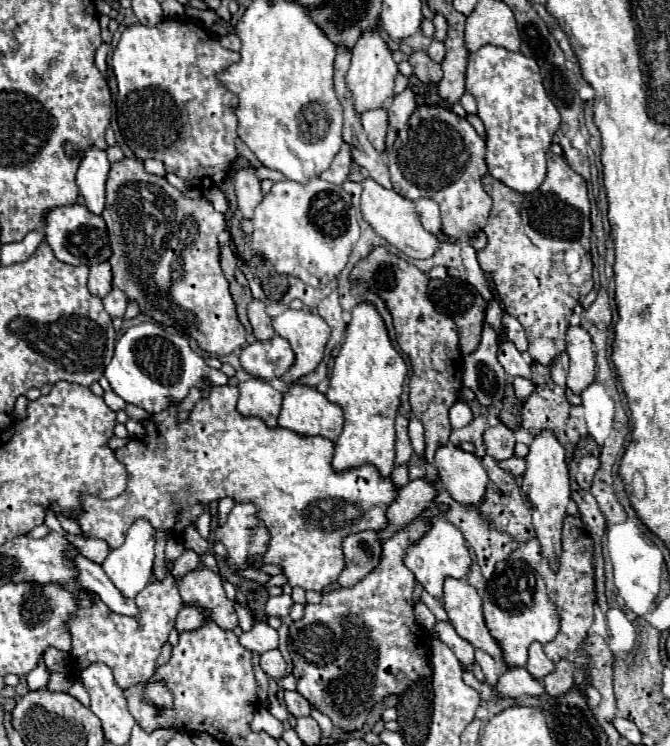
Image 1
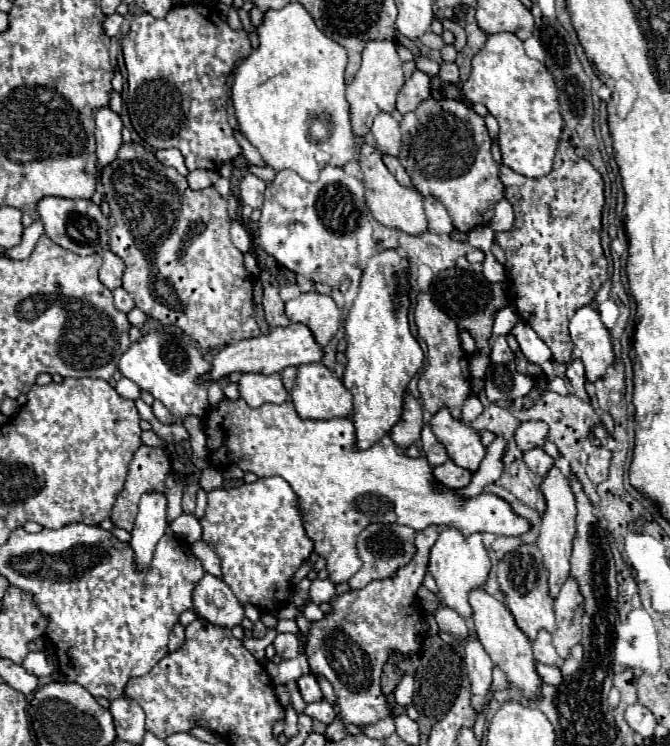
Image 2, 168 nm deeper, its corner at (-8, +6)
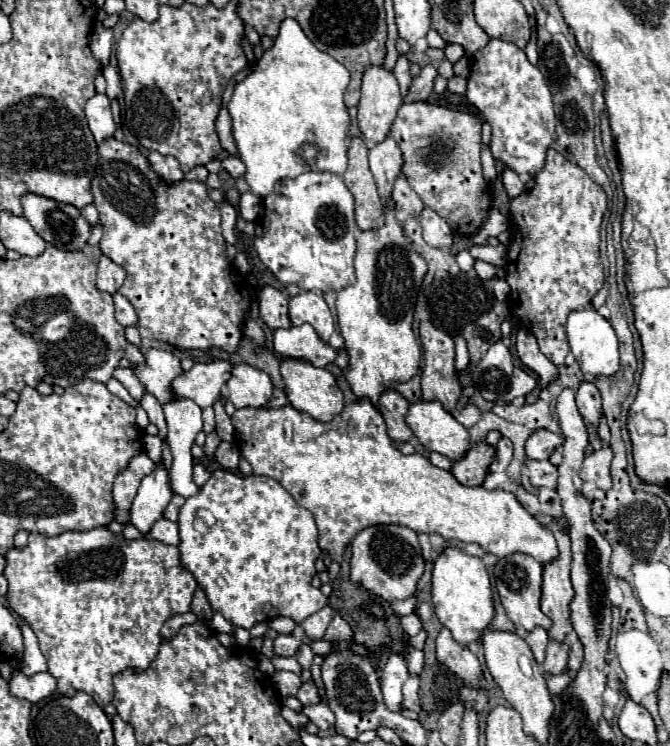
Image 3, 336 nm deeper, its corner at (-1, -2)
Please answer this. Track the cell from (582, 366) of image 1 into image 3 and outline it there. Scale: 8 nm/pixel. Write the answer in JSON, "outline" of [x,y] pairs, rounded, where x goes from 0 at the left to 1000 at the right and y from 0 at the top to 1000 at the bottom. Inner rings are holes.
{"outline":[[[888,413],[879,416],[858,416],[846,426],[846,450],[852,472],[861,480],[870,501],[879,507],[891,504],[912,504],[924,496],[924,456],[921,448],[906,426],[900,426]]]}

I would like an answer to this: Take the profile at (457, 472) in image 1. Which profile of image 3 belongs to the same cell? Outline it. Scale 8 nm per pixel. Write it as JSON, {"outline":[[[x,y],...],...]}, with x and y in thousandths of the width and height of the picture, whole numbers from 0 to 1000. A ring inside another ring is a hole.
{"outline":[[[625,536],[610,544],[607,568],[625,592],[673,617],[685,617],[703,601],[700,579],[655,539]]]}

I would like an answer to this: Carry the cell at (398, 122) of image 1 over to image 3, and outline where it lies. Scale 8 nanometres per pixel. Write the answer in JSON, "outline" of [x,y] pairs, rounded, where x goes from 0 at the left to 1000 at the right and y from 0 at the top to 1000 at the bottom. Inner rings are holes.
{"outline":[[[637,86],[628,91],[628,99],[616,107],[613,118],[610,118],[610,126],[604,129],[604,137],[631,137],[640,131],[643,121],[646,121],[646,110],[649,110],[649,102],[652,102],[652,91],[646,86]]]}

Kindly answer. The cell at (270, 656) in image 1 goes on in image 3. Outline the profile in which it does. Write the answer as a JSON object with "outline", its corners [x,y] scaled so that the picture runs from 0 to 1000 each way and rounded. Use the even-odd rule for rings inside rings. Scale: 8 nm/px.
{"outline":[[[440,842],[434,850],[416,850],[410,858],[410,877],[416,879],[440,879],[446,866],[455,861],[452,842]]]}

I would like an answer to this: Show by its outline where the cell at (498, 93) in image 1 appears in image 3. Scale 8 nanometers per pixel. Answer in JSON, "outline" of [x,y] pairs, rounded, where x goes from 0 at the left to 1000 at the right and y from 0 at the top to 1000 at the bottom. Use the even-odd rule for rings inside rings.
{"outline":[[[736,51],[703,78],[697,134],[712,142],[733,166],[733,204],[772,233],[801,236],[813,220],[813,204],[828,188],[828,150],[822,123],[810,99],[796,88],[784,70],[763,56]]]}

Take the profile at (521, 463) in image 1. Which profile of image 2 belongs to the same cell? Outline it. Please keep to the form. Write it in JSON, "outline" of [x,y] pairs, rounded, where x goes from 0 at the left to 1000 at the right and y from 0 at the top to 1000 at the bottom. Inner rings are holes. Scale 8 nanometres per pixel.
{"outline":[[[794,601],[794,603],[788,603],[788,606],[782,609],[782,619],[785,619],[785,625],[788,625],[797,635],[803,635],[803,638],[815,638],[815,633],[827,625],[827,617],[824,617],[809,601]]]}

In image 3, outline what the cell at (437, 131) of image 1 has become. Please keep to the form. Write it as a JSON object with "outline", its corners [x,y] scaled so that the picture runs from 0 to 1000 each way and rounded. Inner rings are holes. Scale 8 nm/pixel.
{"outline":[[[610,137],[596,145],[581,180],[601,204],[601,233],[631,273],[664,292],[676,311],[706,316],[733,279],[733,249],[718,233],[715,214],[718,161],[655,139]]]}

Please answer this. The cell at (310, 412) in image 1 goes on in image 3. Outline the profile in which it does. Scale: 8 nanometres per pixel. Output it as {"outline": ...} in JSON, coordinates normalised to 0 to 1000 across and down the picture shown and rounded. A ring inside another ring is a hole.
{"outline":[[[422,480],[419,483],[419,504],[425,512],[425,525],[437,547],[464,555],[470,563],[488,566],[497,563],[512,550],[512,525],[503,517],[500,504],[488,493],[473,493],[452,480]]]}

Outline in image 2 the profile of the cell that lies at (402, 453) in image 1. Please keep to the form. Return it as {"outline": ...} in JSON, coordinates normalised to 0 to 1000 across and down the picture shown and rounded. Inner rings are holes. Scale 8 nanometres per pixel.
{"outline":[[[606,528],[603,531],[603,552],[600,552],[600,560],[585,574],[582,587],[588,590],[588,595],[594,601],[606,603],[609,598],[615,598],[615,595],[621,595],[627,590],[630,568],[633,568],[633,558],[630,558],[627,539],[615,528]]]}

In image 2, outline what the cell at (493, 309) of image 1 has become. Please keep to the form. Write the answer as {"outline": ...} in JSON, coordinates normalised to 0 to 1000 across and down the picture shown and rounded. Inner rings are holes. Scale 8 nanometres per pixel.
{"outline":[[[773,432],[773,434],[761,442],[761,448],[770,453],[770,458],[776,461],[779,475],[782,475],[791,485],[797,485],[797,488],[812,488],[812,485],[824,483],[818,464],[803,453],[803,448],[800,448],[785,432]]]}

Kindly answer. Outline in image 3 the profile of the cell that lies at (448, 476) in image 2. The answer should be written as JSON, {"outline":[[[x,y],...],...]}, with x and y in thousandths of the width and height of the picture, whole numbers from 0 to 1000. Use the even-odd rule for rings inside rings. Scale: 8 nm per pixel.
{"outline":[[[715,592],[703,598],[688,617],[676,622],[676,638],[694,651],[721,651],[730,625],[739,614],[739,598]]]}

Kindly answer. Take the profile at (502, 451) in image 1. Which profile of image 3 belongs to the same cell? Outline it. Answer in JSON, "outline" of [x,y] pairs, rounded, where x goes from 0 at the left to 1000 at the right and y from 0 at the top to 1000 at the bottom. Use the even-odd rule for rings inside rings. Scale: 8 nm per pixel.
{"outline":[[[801,576],[790,584],[787,595],[784,595],[784,606],[787,606],[787,614],[796,614],[796,617],[819,617],[819,611],[828,606],[831,598],[840,595],[840,584],[837,582],[828,582],[822,576]]]}

